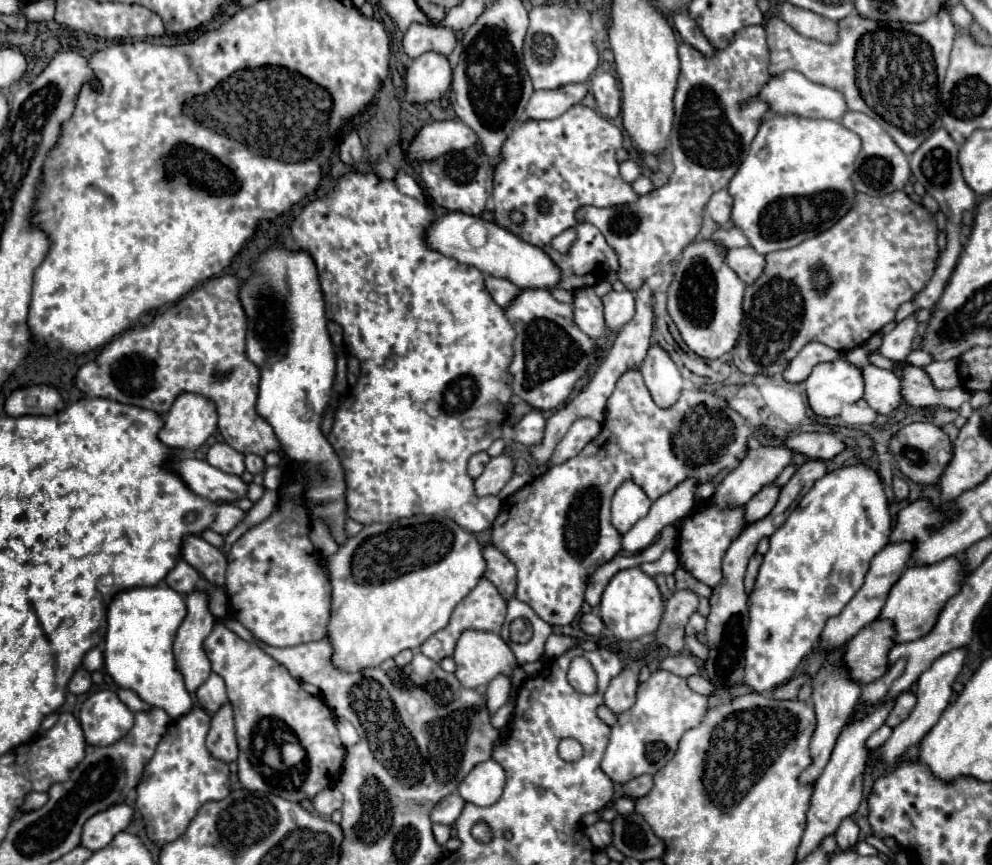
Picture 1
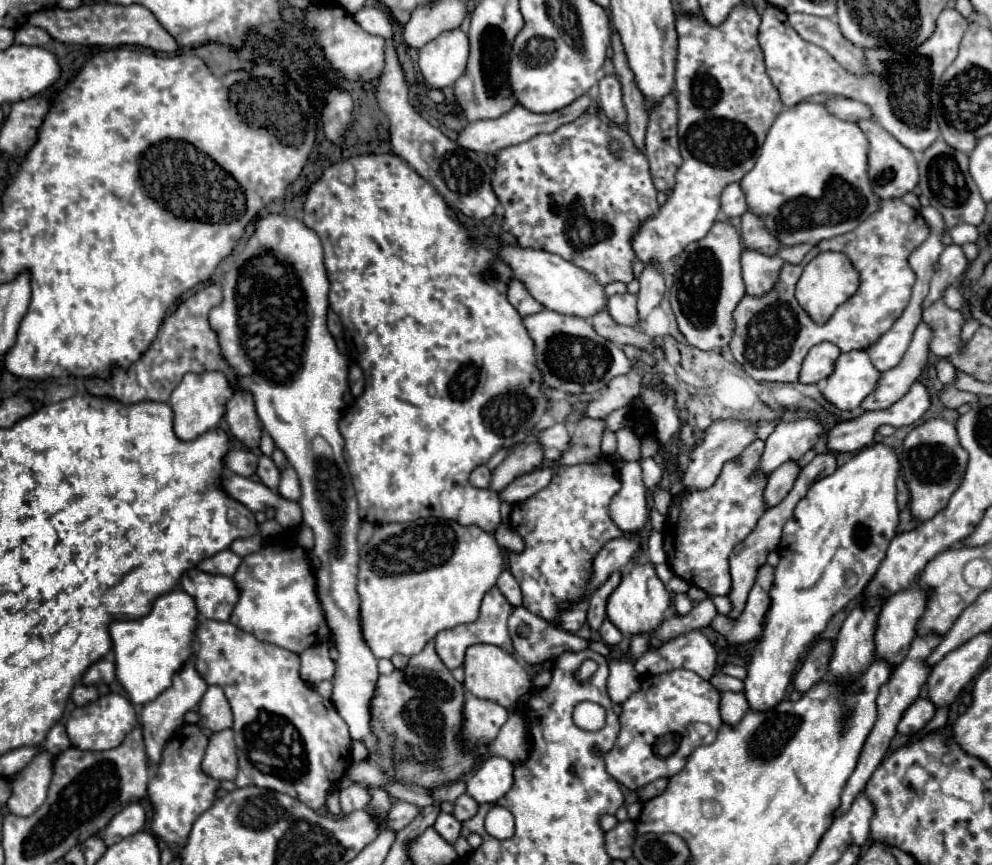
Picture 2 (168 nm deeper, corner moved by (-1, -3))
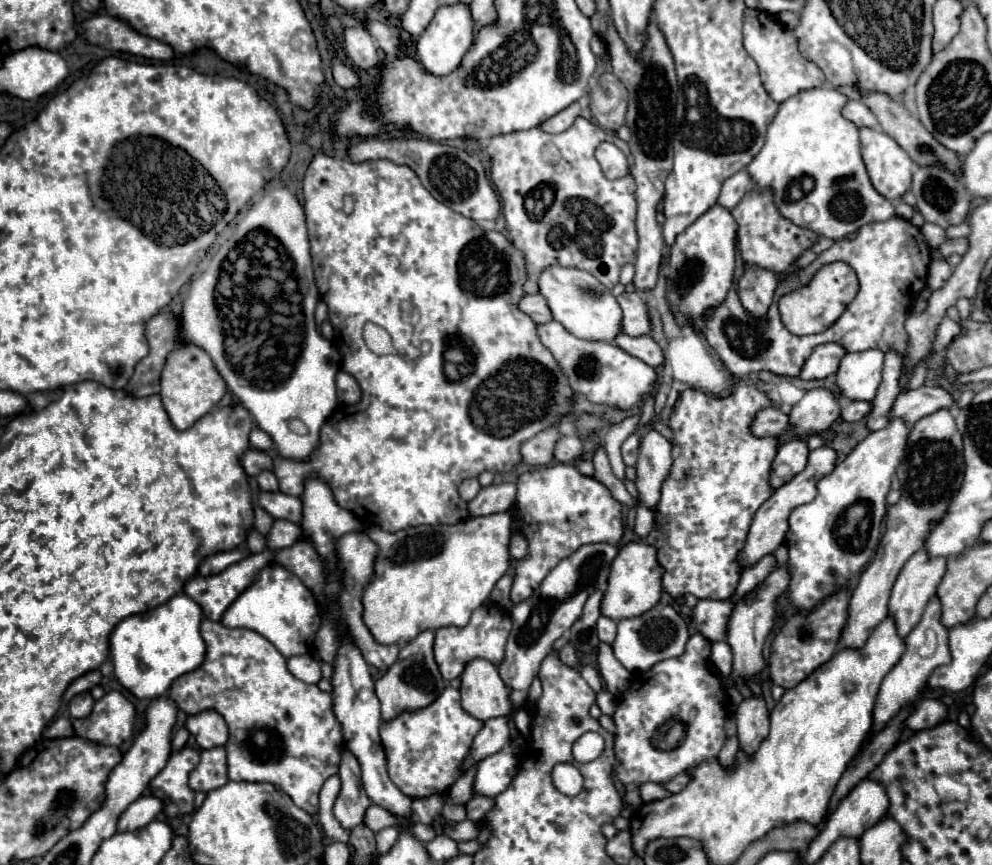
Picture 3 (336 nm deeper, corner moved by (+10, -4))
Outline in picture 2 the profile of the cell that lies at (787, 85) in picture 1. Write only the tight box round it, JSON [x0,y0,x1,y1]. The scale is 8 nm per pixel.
[825,97,873,123]

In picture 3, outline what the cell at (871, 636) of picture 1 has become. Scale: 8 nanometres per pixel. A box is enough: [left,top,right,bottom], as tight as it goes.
[888,550,946,638]

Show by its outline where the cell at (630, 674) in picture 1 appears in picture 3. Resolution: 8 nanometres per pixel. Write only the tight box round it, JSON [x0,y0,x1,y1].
[692,600,734,642]

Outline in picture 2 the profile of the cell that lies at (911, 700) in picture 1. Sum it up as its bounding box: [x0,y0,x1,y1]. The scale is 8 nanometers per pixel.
[897,699,935,735]

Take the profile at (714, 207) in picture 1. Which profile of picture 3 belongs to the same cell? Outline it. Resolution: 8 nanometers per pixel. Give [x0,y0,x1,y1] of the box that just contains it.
[718,170,750,210]

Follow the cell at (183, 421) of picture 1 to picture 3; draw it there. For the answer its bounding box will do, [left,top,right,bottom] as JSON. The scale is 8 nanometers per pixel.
[160,344,226,430]

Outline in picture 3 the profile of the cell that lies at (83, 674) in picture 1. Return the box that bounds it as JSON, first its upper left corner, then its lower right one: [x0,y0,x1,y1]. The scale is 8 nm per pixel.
[68,692,94,718]

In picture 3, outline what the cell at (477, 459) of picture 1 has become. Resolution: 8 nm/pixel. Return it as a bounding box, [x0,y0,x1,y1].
[458,478,480,502]

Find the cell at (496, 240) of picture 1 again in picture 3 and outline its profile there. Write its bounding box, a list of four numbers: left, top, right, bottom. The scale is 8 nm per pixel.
[538,266,622,342]

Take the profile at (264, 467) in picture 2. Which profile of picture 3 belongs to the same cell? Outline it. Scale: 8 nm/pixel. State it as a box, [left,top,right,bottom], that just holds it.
[256,470,278,492]

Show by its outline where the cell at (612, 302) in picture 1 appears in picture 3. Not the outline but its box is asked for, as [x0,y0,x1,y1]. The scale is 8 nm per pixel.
[618,292,650,336]

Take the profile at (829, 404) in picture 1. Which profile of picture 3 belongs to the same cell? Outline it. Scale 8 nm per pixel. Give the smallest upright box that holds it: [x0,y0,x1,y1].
[836,350,882,402]

